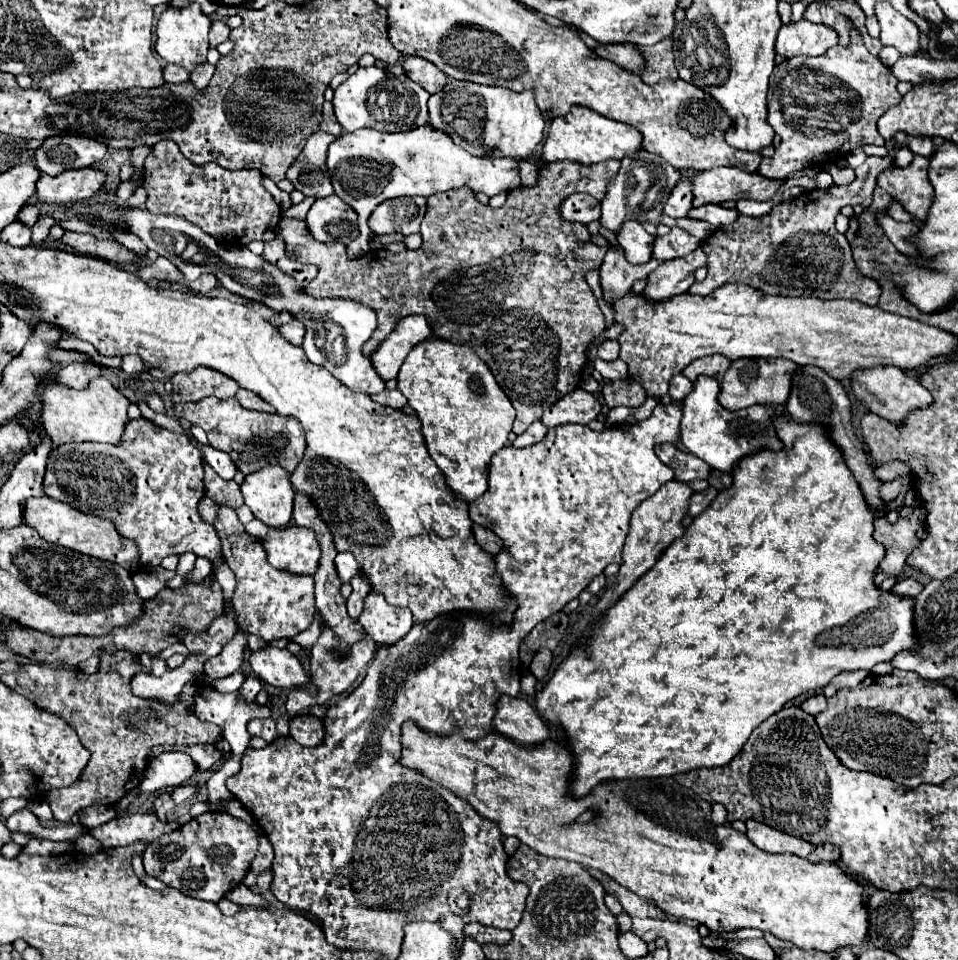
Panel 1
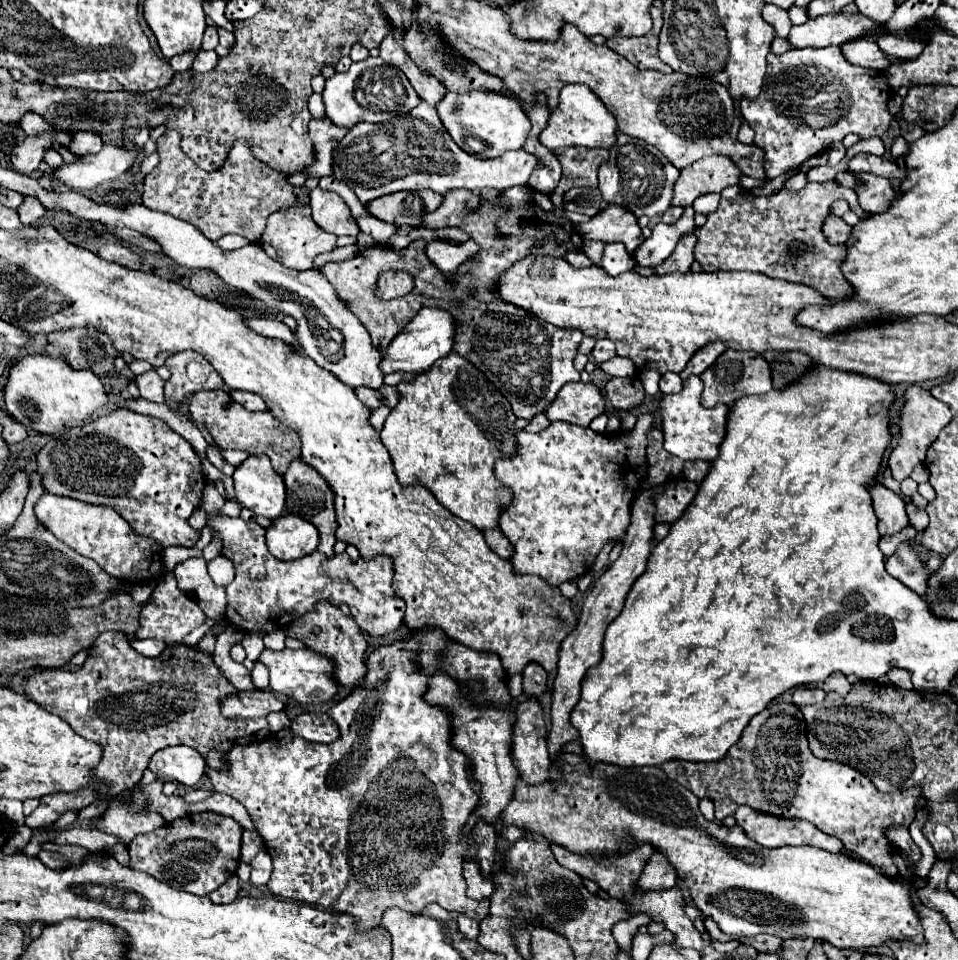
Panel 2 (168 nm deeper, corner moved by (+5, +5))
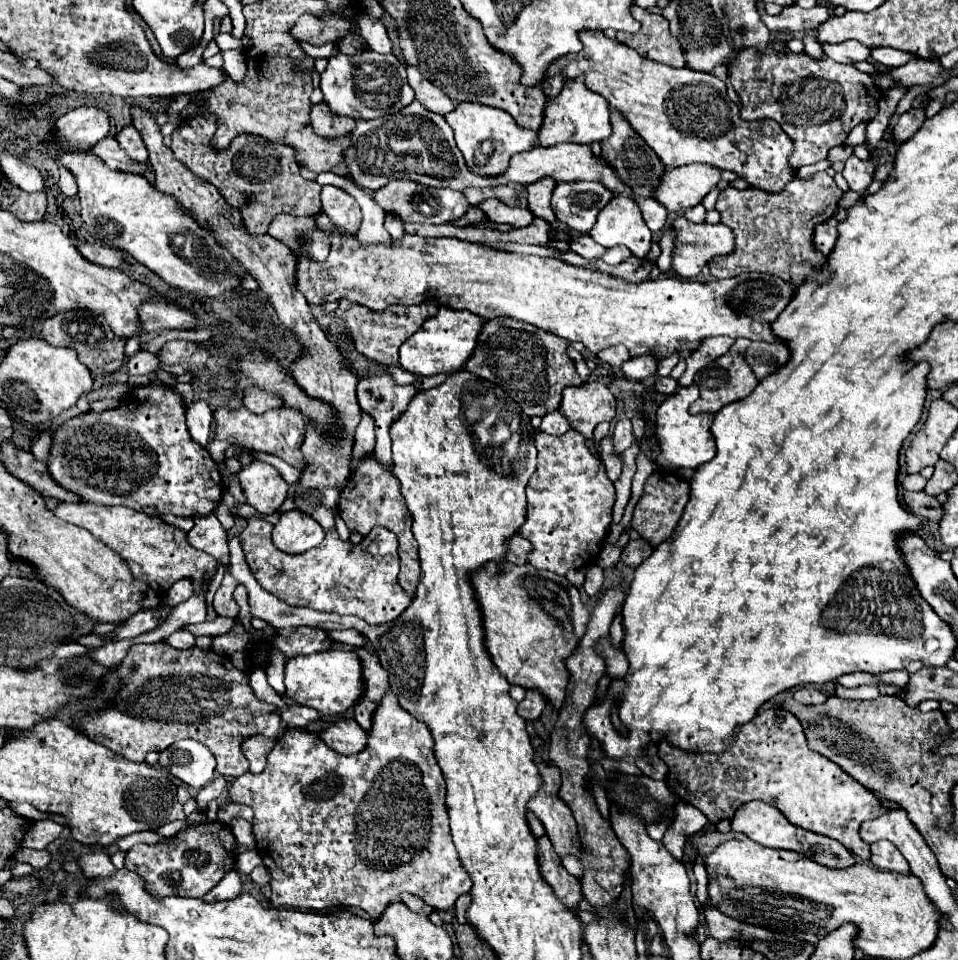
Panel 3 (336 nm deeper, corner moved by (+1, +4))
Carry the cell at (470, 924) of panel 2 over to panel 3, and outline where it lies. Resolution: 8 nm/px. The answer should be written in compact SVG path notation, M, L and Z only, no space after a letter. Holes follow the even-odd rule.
M469 893L461 895L461 899L457 899L455 903L455 917L457 917L457 923L467 923L467 907L469 907Z

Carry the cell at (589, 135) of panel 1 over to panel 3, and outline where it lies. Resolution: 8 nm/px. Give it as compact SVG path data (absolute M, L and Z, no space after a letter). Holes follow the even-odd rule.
M567 79L563 91L557 97L551 97L545 107L545 123L539 131L539 145L551 147L557 143L579 143L591 145L595 141L603 141L611 135L611 121L609 121L609 105L607 101L589 91L581 79Z

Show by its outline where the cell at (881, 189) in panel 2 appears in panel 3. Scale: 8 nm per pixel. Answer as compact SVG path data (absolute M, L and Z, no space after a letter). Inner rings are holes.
M851 155L851 157L845 161L843 177L847 179L851 191L855 191L855 193L865 193L867 187L875 181L875 165L873 165L873 163L859 161L855 155Z

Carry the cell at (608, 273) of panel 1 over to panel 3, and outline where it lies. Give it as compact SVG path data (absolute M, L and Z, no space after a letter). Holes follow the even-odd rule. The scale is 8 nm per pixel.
M617 245L617 247L613 247L613 249L607 249L607 251L605 251L603 261L605 261L607 265L619 265L619 263L623 263L629 255L631 255L631 251L629 251L627 247Z

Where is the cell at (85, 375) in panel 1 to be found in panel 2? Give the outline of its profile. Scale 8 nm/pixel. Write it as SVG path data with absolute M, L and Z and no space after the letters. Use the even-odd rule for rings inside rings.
M93 326L57 330L47 336L49 356L65 356L73 368L91 368L97 376L113 372L113 360L119 356L107 334L93 330Z

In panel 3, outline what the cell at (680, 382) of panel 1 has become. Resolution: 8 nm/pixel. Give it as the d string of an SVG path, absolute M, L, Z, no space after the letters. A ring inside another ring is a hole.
M661 377L661 379L655 381L655 389L661 395L671 395L671 393L677 391L677 387L679 387L679 383L673 377Z

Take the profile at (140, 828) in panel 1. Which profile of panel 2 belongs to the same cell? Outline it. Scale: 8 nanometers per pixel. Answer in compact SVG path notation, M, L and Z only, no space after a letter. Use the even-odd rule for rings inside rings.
M213 792L205 802L191 806L191 812L203 812L203 810L205 810L205 812L219 812L219 814L231 816L231 818L237 820L243 828L255 830L253 822L249 820L249 814L243 810L243 806L237 804L233 798L229 798L229 796L225 796L225 794Z

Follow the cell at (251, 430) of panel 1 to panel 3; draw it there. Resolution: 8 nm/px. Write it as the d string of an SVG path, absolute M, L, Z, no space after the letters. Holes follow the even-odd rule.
M217 407L215 413L215 433L213 439L207 445L207 451L211 453L211 457L215 461L223 461L225 455L223 451L229 447L247 447L247 449L255 449L255 451L265 451L265 453L273 453L277 457L281 457L285 463L289 463L291 467L301 469L303 467L303 459L301 459L301 443L305 437L305 421L303 417L287 407L279 407L279 409L271 409L263 415L253 415L251 411L245 411L245 407Z

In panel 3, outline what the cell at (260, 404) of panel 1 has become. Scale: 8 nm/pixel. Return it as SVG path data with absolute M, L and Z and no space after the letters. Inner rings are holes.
M245 389L245 391L243 391L243 405L245 405L249 411L261 415L261 413L265 413L265 411L269 411L269 409L281 407L283 403L281 403L281 399L277 399L275 395L269 395L269 393L265 393L265 391Z

